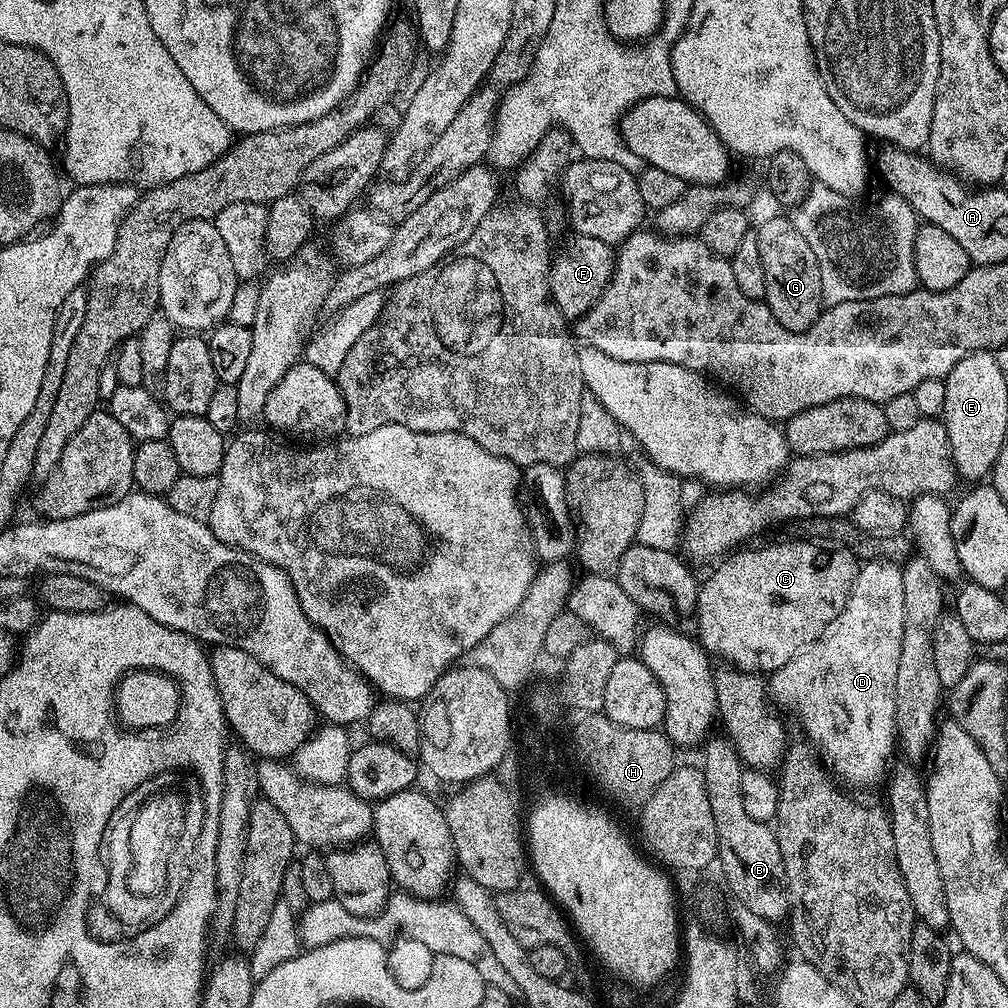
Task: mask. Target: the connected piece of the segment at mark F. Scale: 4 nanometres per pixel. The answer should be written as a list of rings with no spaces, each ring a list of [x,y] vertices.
[[[573,235],[571,239],[561,252],[559,249],[555,253],[548,281],[552,287],[552,303],[565,320],[575,322],[590,311],[611,282],[612,272],[616,269],[616,252],[613,245],[598,242],[598,238]]]

